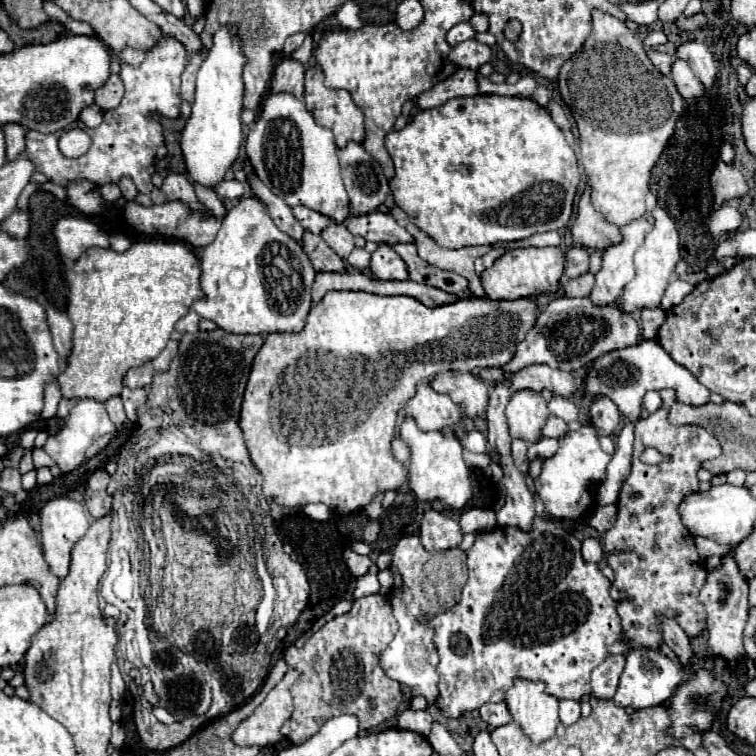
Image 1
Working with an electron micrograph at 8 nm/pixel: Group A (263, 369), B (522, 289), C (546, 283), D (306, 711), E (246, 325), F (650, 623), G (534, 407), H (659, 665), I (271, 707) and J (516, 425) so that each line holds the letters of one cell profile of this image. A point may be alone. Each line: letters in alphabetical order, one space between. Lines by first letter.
A
B C
D
E
F
G J
H
I

